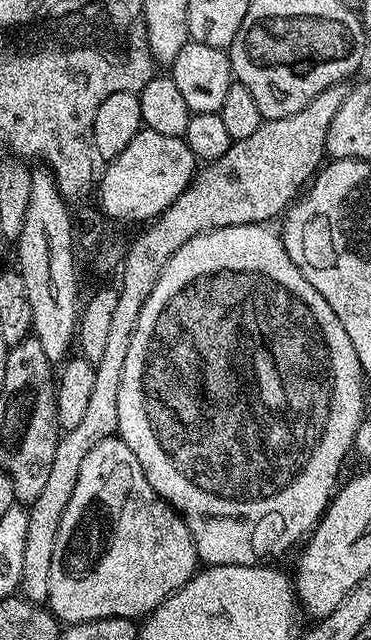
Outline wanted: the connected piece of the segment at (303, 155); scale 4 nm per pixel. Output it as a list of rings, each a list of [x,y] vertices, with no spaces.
[[[346,83],[333,85],[320,91],[320,95],[316,95],[308,107],[296,111],[296,115],[263,120],[262,125],[256,127],[256,132],[248,135],[248,139],[233,142],[228,151],[220,155],[220,159],[209,162],[203,168],[206,170],[203,173],[201,170],[190,186],[159,217],[143,228],[146,230],[135,239],[130,250],[129,247],[125,250],[120,264],[122,282],[116,285],[118,299],[115,313],[112,314],[104,355],[94,367],[96,380],[88,408],[79,425],[65,430],[59,436],[46,484],[40,495],[36,495],[36,499],[28,505],[30,514],[21,587],[27,601],[42,603],[49,598],[56,531],[60,531],[60,519],[64,519],[68,499],[72,499],[72,491],[76,491],[80,466],[88,456],[88,451],[104,443],[104,439],[115,436],[122,424],[120,379],[124,379],[124,359],[128,359],[128,347],[132,343],[136,323],[140,321],[140,311],[144,311],[144,303],[148,303],[148,295],[152,295],[152,287],[156,287],[168,259],[172,259],[172,255],[176,255],[184,243],[202,233],[211,233],[214,229],[224,227],[266,225],[273,217],[281,218],[323,164],[327,156],[328,127],[332,127],[332,119],[336,111],[340,111],[340,103],[344,103],[350,90],[351,86]]]

